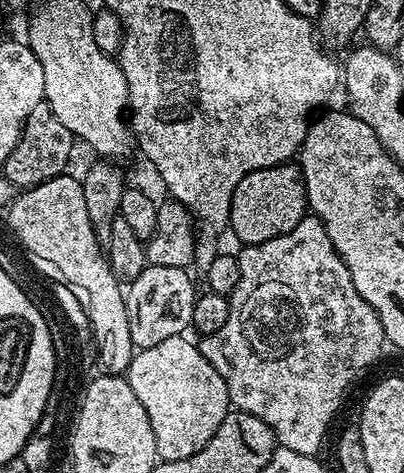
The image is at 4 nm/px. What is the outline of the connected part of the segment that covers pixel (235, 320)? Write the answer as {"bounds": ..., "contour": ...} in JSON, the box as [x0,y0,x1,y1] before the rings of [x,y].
{"bounds":[201,216,387,457],"contour":[[[304,216],[292,231],[277,236],[276,239],[270,239],[262,245],[243,246],[240,251],[237,254],[240,280],[229,296],[228,323],[224,323],[218,331],[207,333],[201,338],[202,354],[204,359],[208,359],[208,363],[212,363],[212,367],[216,367],[216,371],[220,371],[220,379],[224,379],[228,387],[230,404],[237,412],[256,415],[256,419],[268,423],[268,427],[274,432],[275,442],[281,448],[309,457],[321,454],[322,444],[326,441],[326,432],[329,431],[330,424],[333,423],[334,416],[337,415],[338,408],[342,405],[342,396],[345,395],[346,388],[357,379],[358,373],[364,372],[381,355],[382,345],[387,344],[386,333],[382,329],[376,311],[372,311],[370,304],[356,291],[355,284],[352,283],[351,272],[348,271],[347,265],[332,246],[326,225],[318,217]]]}

